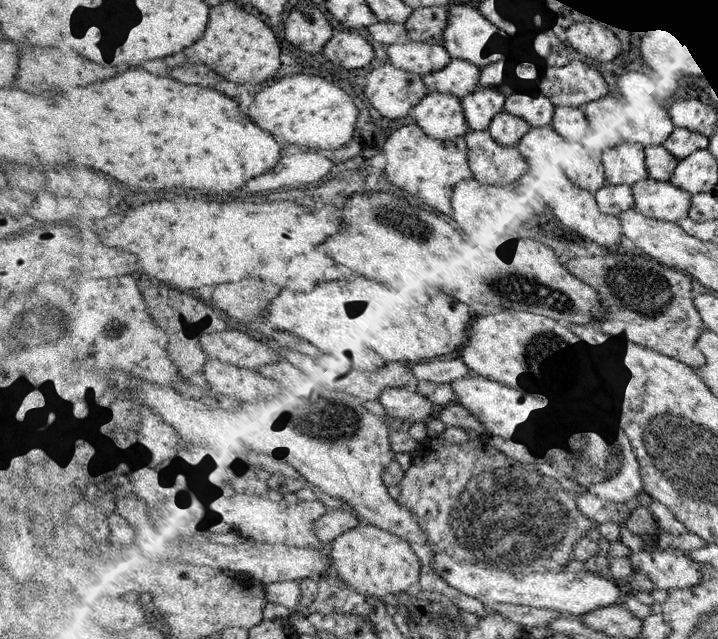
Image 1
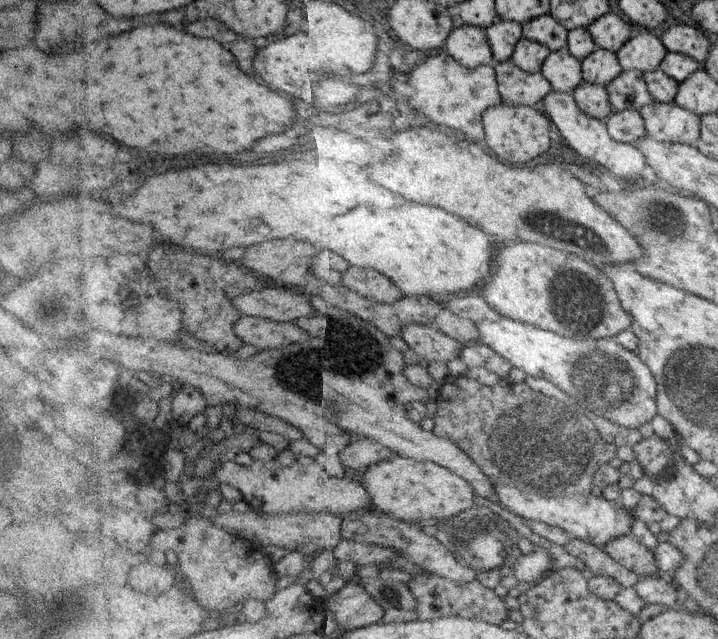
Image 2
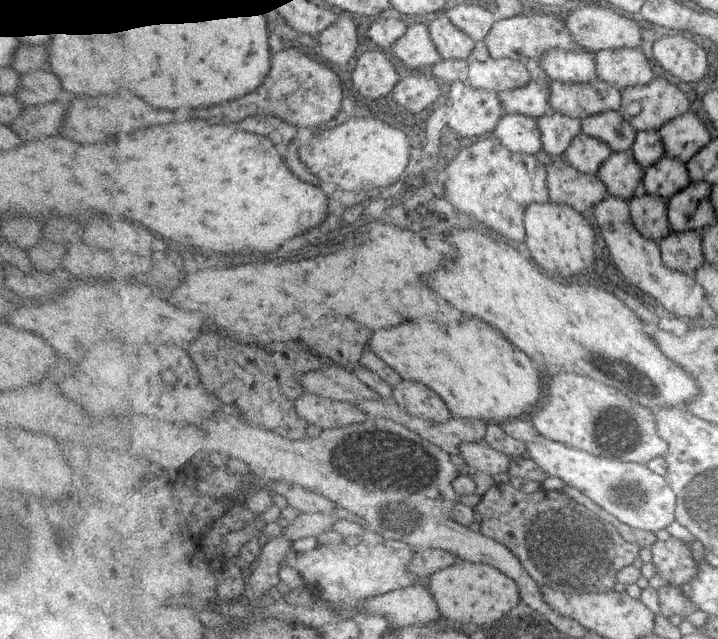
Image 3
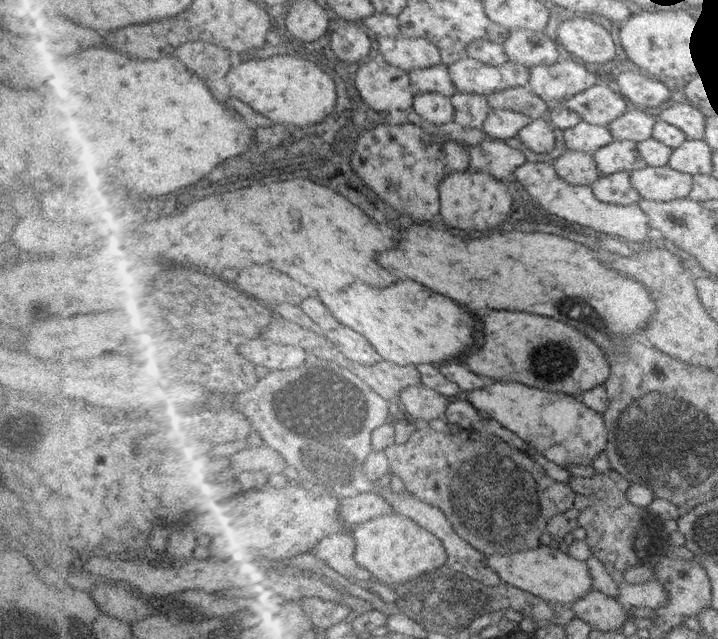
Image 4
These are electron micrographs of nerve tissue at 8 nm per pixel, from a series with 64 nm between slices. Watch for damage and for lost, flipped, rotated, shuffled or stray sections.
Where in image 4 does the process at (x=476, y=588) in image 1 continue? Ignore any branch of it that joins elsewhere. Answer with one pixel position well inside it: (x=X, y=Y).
(x=550, y=574)

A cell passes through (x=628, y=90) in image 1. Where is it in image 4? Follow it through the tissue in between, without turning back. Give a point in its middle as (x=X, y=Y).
(x=643, y=91)

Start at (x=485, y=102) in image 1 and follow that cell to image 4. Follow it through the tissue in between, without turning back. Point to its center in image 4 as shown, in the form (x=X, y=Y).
(x=472, y=110)

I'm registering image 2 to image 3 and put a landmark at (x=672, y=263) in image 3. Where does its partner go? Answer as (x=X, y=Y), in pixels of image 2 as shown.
(x=618, y=139)

